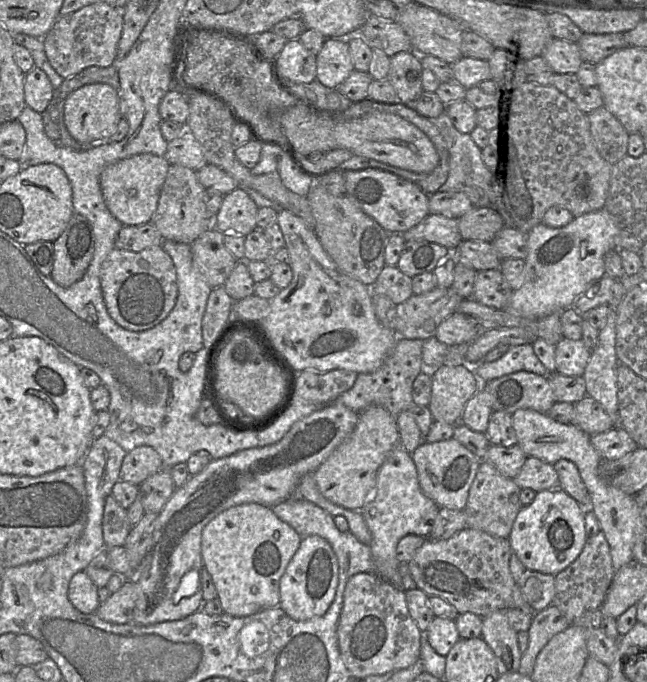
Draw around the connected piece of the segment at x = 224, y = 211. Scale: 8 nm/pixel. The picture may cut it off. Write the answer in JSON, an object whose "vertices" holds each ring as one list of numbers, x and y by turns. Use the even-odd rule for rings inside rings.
{"vertices":[[241,187,227,193,213,218,212,227,221,233,246,236,257,229,258,206]]}

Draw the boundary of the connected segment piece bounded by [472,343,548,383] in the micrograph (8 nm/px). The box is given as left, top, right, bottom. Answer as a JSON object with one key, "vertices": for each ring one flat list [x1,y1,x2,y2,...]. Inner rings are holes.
{"vertices":[[530,343,510,346,499,359,492,362,481,361,472,367,475,374,480,376,485,383,519,371,548,376,547,369,534,353]]}

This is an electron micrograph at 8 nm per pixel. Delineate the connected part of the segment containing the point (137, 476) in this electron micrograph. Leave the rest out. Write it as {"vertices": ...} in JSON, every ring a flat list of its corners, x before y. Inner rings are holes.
{"vertices":[[147,445,138,446,124,456,119,479,139,486,162,467,162,459,154,448]]}

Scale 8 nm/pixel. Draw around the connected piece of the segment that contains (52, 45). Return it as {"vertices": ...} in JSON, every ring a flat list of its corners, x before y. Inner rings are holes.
{"vertices":[[105,2,86,5,57,19,42,38,51,66,63,78,73,76,90,66,117,67,117,47,123,28,122,10]]}

